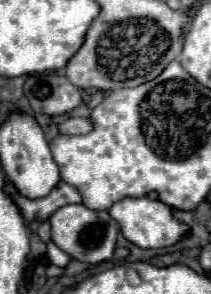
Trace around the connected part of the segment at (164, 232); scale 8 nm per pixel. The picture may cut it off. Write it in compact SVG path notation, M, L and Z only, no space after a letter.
M124 198L124 200L118 200L108 212L120 224L120 230L122 230L124 238L130 240L132 244L140 246L140 248L166 248L166 246L172 246L172 244L180 242L180 238L188 236L188 232L190 232L190 226L176 220L172 216L170 206L166 206L160 200Z

